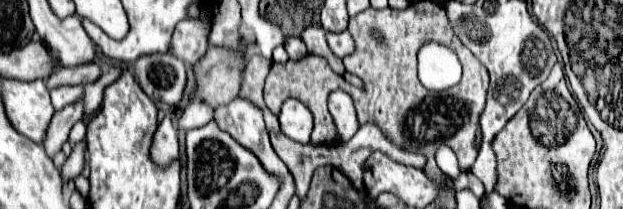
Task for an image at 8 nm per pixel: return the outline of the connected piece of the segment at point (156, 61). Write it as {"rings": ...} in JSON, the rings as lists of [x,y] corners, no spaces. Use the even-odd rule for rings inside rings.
{"rings":[[[151,53],[135,61],[135,77],[141,89],[153,99],[177,105],[185,89],[185,65],[169,53]]]}

